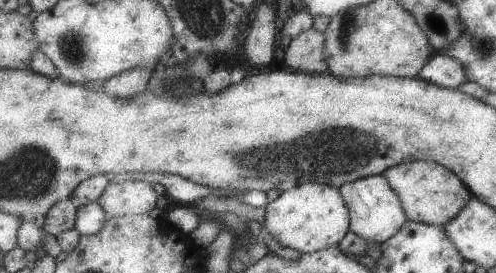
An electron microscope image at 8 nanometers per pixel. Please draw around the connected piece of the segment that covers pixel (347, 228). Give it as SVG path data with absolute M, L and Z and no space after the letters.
M305 182L284 191L272 201L265 212L265 225L269 234L285 247L302 254L320 252L337 246L352 230L352 211L342 188L323 182Z

